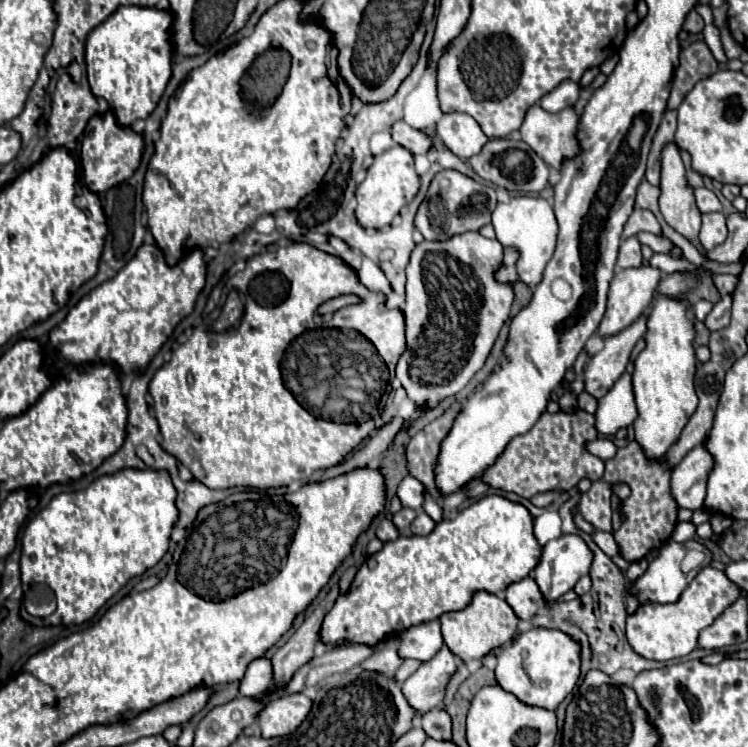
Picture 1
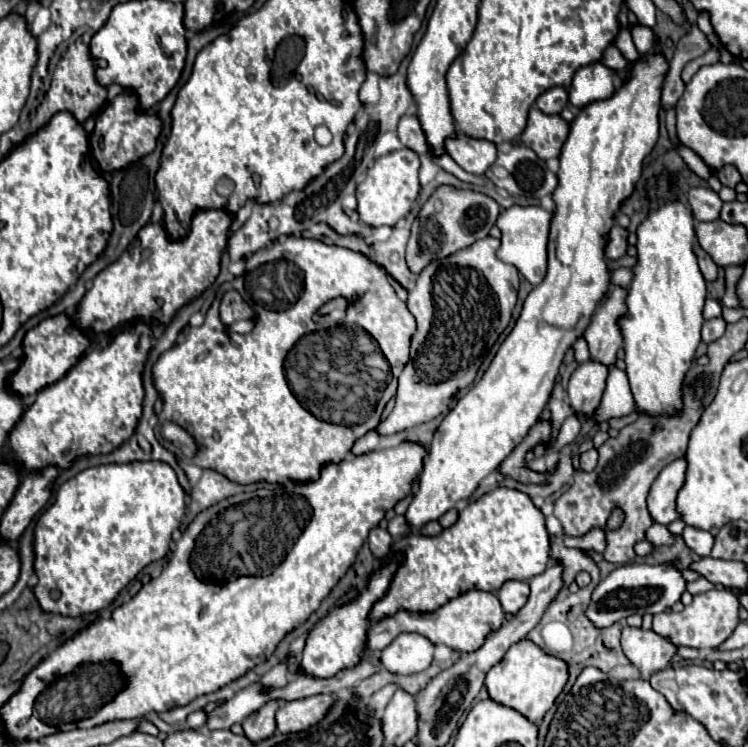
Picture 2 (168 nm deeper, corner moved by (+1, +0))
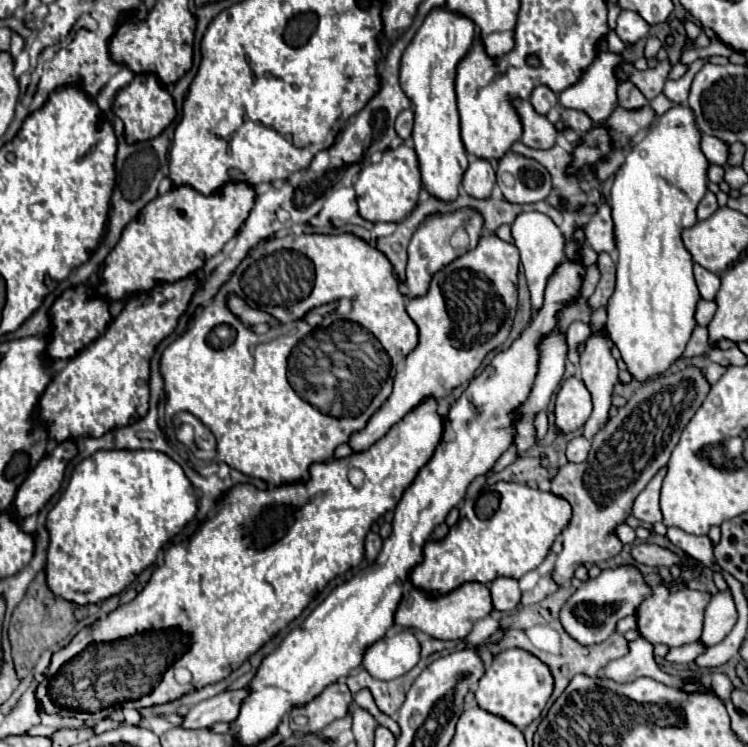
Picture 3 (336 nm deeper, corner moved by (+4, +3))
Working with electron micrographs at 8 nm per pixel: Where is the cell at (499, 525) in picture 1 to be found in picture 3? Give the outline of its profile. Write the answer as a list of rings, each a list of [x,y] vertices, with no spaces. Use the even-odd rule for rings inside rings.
[[[496,482],[492,490],[498,494],[498,510],[490,518],[478,518],[474,500],[464,500],[460,520],[450,528],[448,536],[424,544],[424,558],[410,570],[410,584],[430,596],[444,596],[466,582],[488,584],[498,576],[520,580],[526,572],[536,570],[554,538],[570,522],[570,504],[550,492],[540,492],[526,484]]]

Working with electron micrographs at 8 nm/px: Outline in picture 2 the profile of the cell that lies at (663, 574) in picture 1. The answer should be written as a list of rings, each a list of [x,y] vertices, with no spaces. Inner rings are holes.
[[[629,563],[615,567],[607,577],[599,581],[591,595],[591,603],[585,609],[585,617],[597,629],[611,627],[617,621],[627,619],[633,613],[661,613],[667,607],[673,607],[681,593],[685,591],[685,581],[673,565],[647,565],[647,563]]]

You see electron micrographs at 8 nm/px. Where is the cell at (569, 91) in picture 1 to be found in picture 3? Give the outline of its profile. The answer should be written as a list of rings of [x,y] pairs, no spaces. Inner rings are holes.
[[[538,86],[538,88],[534,88],[534,92],[530,96],[530,102],[532,102],[532,106],[534,106],[536,112],[548,114],[548,110],[558,104],[558,96],[550,88]]]

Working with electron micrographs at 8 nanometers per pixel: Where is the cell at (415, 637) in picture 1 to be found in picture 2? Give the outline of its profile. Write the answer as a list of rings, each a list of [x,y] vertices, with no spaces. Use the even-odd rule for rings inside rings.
[[[401,633],[381,651],[381,665],[395,675],[425,671],[433,661],[433,643],[419,633]]]

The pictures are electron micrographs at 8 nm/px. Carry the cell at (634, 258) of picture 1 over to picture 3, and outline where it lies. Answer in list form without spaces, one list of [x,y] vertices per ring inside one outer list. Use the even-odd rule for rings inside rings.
[[[602,202],[598,212],[592,216],[592,220],[584,228],[586,242],[596,250],[596,252],[608,252],[612,254],[614,248],[614,222],[610,216],[610,206]]]

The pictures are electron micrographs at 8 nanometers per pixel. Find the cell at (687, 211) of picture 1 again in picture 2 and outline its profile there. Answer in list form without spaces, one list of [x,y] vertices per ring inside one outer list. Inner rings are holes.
[[[695,245],[697,251],[697,259],[699,259],[699,269],[705,277],[705,281],[715,281],[717,279],[717,265],[713,263],[713,259],[709,259],[709,255],[705,255],[705,251],[701,251],[699,245]]]

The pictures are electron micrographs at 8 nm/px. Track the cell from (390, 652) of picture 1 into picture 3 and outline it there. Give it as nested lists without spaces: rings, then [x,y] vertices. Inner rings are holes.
[[[240,688],[202,700],[186,714],[182,728],[208,728],[218,722],[234,722],[234,716],[238,716],[238,704],[242,704],[242,696],[248,694],[246,688]]]

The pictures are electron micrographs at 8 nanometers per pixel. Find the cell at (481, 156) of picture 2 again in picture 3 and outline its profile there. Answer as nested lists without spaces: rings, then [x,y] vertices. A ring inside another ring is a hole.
[[[470,156],[468,160],[470,160],[470,164],[462,178],[464,190],[474,198],[488,198],[496,184],[496,174],[494,174],[492,164],[488,160],[476,158],[476,156]]]

